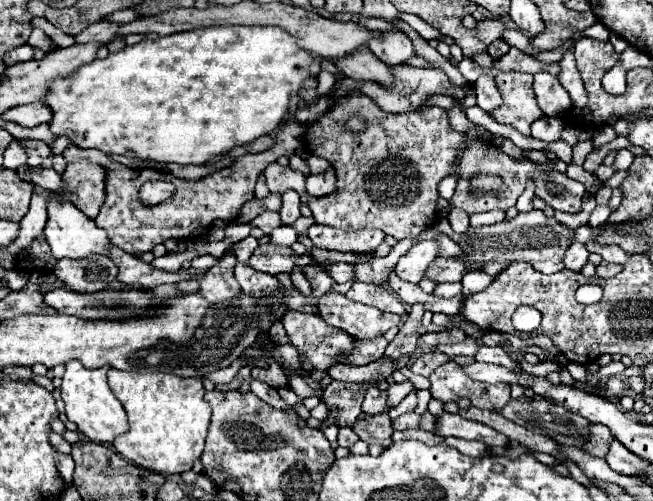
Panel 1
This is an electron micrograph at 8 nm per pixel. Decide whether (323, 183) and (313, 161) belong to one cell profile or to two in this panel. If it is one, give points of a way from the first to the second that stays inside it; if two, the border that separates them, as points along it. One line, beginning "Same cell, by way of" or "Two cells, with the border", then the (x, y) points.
Two cells, with the border (311, 175), (318, 175), (324, 173), (325, 171), (333, 169)

